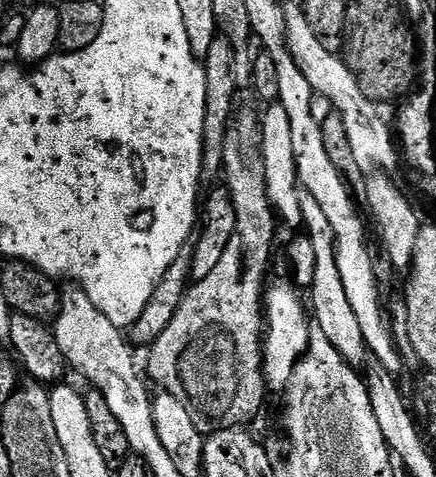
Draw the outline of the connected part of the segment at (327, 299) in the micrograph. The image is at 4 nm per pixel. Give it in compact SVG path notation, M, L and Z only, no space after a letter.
M304 188L300 189L299 196L304 227L308 238L312 240L316 256L315 276L311 285L311 310L315 315L316 325L317 322L321 325L320 333L336 347L350 366L361 368L365 354L367 356L367 347L363 328L359 326L359 320L355 316L355 308L351 308L351 300L347 300L347 291L343 288L343 276L340 275L338 257L335 256L335 232L315 198Z

